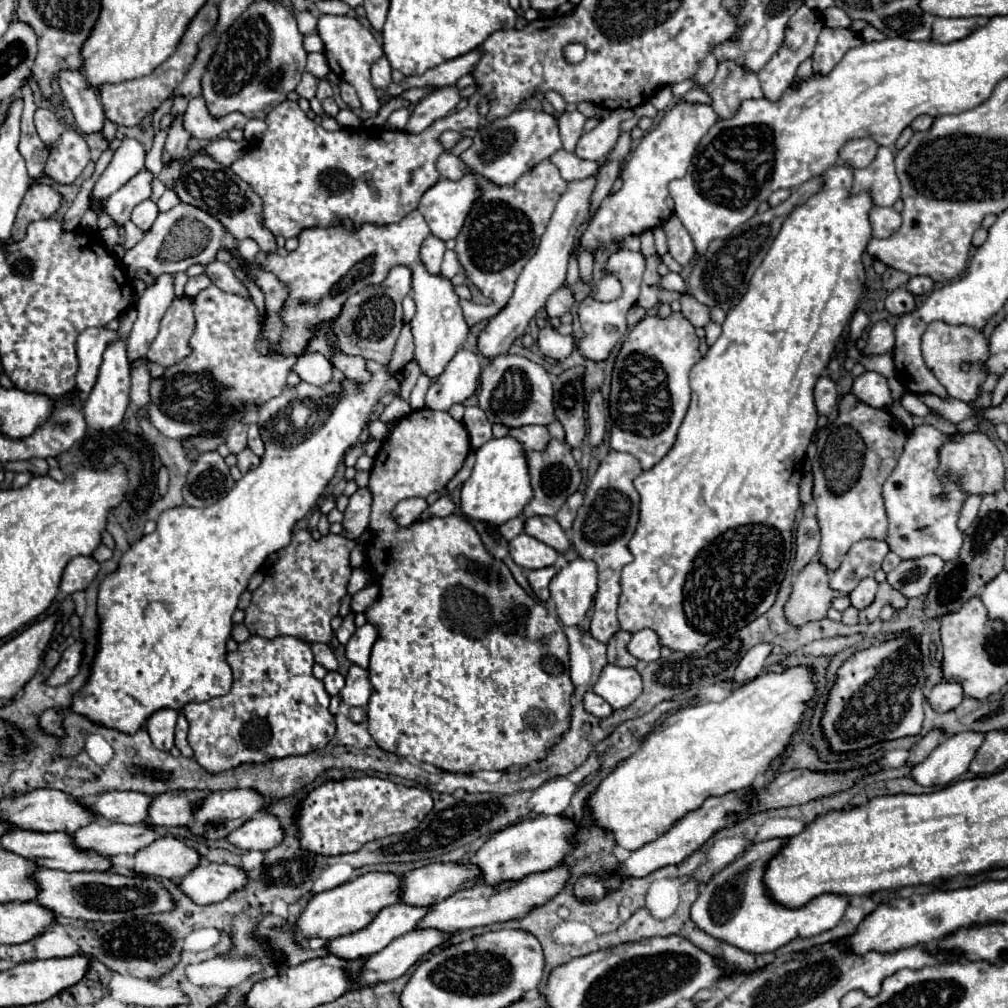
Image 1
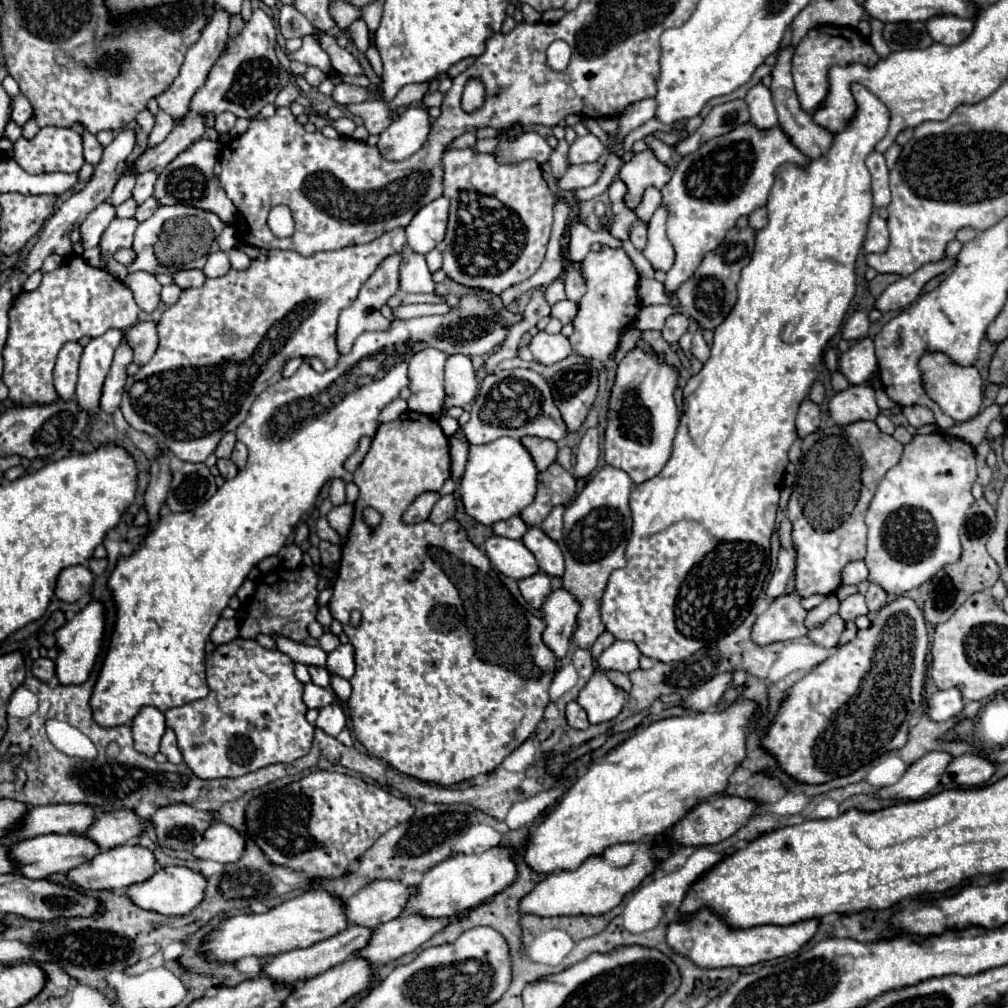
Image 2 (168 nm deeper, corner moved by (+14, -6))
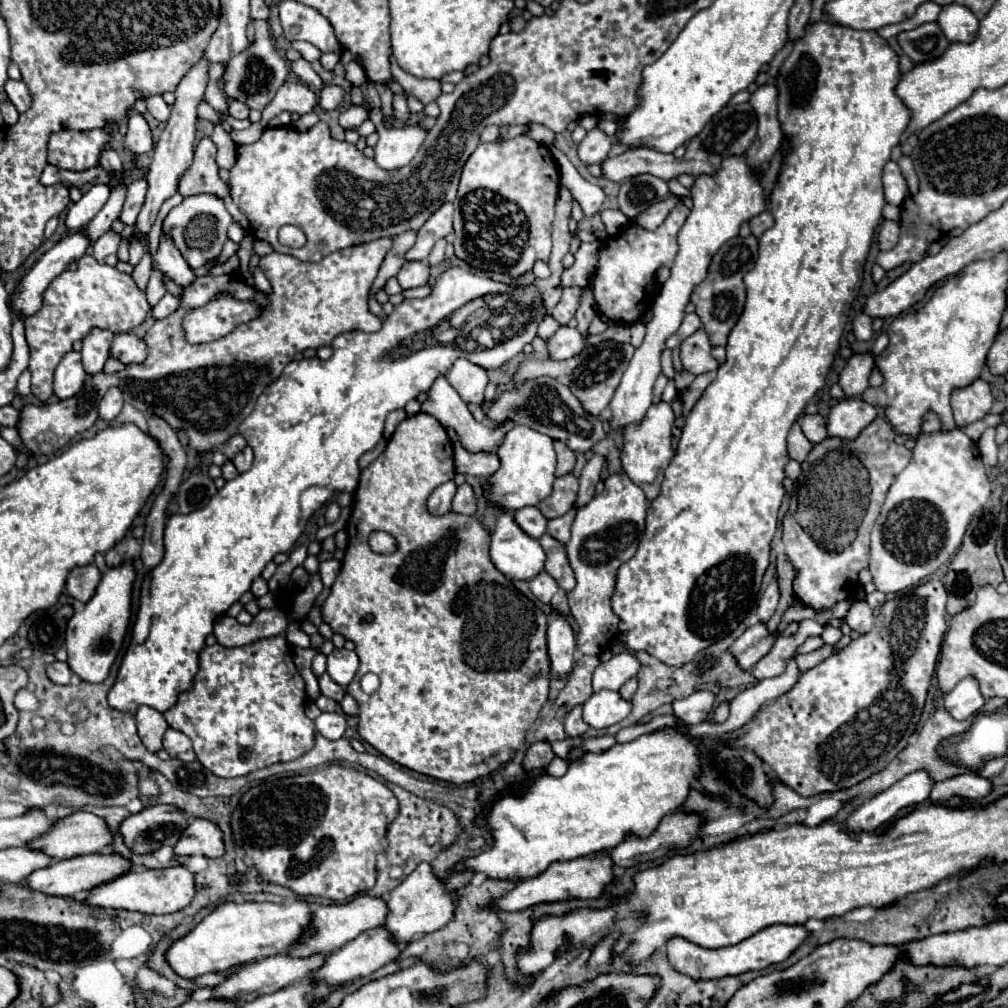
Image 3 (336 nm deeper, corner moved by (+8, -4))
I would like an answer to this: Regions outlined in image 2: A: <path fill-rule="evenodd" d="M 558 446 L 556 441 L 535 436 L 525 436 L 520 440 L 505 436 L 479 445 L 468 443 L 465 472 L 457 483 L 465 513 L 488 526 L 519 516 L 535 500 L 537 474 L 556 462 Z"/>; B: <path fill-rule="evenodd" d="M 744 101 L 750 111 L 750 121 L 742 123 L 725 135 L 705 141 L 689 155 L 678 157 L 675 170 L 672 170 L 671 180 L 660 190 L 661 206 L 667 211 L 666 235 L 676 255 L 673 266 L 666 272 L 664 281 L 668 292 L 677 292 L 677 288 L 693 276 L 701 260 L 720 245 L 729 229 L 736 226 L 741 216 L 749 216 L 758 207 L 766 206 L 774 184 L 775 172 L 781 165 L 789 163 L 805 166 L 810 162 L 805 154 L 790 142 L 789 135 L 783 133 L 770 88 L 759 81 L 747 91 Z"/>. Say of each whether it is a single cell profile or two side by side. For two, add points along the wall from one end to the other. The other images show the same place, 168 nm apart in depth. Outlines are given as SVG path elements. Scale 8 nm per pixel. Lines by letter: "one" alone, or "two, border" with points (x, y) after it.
A: two, border (520, 440), (531, 456), (538, 471)
B: two, border (750, 119), (759, 129), (769, 129), (778, 122)

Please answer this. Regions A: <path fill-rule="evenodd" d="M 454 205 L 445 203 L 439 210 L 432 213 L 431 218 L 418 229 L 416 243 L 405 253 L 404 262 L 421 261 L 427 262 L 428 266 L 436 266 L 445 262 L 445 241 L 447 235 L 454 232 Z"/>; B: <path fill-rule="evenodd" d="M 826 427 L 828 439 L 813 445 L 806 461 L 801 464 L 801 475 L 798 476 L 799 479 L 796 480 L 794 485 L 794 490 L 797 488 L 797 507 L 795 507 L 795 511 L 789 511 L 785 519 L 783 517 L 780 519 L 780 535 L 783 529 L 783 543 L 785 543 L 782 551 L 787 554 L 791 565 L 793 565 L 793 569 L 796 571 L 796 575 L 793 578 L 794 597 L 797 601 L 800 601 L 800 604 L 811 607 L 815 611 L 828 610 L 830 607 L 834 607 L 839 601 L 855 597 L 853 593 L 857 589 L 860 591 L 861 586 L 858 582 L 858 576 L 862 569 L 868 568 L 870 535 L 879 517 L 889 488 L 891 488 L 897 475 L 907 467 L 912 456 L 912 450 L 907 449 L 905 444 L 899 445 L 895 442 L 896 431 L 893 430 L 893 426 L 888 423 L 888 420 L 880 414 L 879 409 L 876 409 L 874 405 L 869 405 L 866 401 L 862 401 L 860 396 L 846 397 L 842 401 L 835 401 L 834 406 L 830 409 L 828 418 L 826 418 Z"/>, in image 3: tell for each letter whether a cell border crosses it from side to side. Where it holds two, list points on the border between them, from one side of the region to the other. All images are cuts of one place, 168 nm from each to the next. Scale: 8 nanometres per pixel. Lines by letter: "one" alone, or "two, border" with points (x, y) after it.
A: two, border (444, 238), (439, 238), (434, 243), (426, 257), (426, 261)
B: two, border (880, 414), (852, 440), (837, 436), (828, 437)

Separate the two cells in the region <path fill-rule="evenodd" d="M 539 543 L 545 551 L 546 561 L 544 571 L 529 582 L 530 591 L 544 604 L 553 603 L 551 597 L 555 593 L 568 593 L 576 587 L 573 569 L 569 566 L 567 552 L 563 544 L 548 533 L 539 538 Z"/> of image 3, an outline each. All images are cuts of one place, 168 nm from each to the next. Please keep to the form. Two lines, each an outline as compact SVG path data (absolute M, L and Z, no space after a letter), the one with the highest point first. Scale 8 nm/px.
M548 533L543 534L539 538L539 543L546 555L545 572L550 577L554 577L560 587L561 593L565 594L572 591L576 587L576 579L573 574L573 569L569 566L564 545Z
M545 570L541 571L539 575L536 575L534 579L528 582L529 588L531 589L530 591L544 604L553 603L554 600L551 600L551 597L553 597L555 593L561 593L557 581L555 581L554 577L550 577Z

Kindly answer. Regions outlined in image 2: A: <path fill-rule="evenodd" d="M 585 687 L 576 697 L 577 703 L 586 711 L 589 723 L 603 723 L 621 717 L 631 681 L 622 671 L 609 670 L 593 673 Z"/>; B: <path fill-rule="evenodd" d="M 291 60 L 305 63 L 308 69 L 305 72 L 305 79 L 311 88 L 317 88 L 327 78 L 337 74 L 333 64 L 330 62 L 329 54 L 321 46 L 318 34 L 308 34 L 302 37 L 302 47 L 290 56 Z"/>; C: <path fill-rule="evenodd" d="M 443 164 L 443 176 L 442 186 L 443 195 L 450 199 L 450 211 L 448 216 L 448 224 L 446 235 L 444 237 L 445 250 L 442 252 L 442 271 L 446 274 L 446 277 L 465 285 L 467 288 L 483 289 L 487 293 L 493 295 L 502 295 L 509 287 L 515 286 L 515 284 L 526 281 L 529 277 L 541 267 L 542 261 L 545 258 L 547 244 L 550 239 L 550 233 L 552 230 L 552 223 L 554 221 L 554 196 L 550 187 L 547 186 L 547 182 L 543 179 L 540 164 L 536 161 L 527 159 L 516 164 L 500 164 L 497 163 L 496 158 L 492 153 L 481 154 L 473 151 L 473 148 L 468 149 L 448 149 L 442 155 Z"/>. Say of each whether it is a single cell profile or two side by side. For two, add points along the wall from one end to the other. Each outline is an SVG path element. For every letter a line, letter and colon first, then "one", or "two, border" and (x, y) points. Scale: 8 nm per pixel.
A: two, border (605, 672), (604, 674), (610, 682), (627, 692)
B: two, border (308, 66), (320, 68), (328, 77)
C: one

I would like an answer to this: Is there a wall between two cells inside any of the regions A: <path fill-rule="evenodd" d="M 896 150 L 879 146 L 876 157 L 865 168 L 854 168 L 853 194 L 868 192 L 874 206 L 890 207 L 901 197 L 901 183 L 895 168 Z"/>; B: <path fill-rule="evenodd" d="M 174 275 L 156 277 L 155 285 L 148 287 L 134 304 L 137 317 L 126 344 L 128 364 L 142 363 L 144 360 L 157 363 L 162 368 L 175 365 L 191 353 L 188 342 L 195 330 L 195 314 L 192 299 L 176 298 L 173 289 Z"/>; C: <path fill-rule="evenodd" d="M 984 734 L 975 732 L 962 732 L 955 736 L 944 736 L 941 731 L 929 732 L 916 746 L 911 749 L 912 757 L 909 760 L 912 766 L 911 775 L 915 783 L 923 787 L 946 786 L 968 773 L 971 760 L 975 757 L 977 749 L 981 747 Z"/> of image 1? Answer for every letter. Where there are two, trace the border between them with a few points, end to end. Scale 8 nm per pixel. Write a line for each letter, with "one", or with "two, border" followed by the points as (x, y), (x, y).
A: one
B: two, border (176, 298), (168, 305), (160, 319), (157, 333), (146, 352), (147, 359)
C: two, border (945, 737), (928, 755), (912, 766)

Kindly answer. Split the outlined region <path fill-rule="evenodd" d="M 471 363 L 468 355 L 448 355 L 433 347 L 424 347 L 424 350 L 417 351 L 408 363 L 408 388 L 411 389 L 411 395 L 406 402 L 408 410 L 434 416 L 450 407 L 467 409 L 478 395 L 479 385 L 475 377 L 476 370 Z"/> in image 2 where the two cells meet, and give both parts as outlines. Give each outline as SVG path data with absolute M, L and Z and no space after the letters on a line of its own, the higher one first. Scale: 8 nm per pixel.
M424 347L411 357L408 376L411 395L408 410L434 416L444 406L444 366L448 354L433 347Z
M448 355L444 366L444 406L443 411L450 407L467 409L475 396L478 395L476 370L468 355Z

